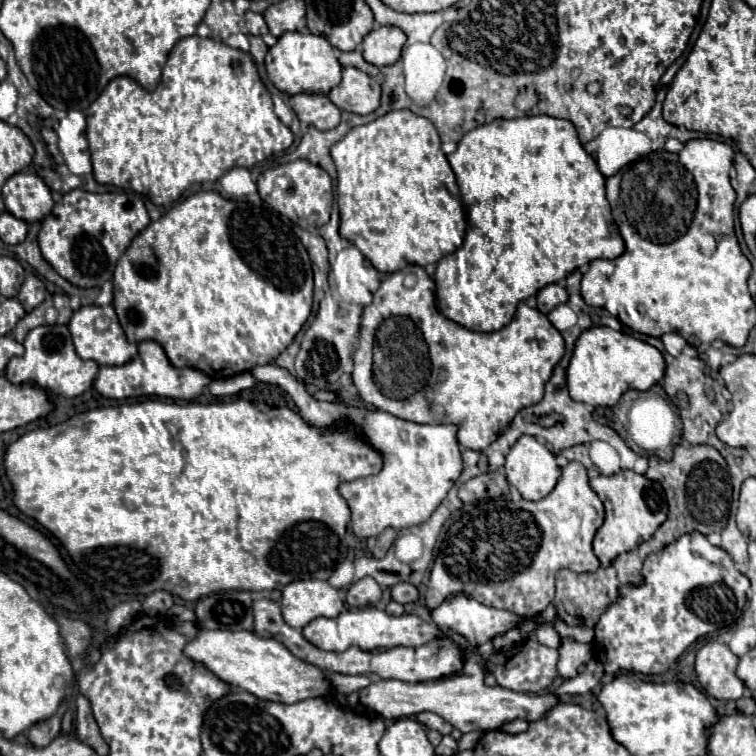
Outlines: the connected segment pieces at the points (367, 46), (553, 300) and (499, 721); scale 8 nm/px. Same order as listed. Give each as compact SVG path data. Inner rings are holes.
M382 25L378 29L372 29L364 41L362 41L362 53L364 59L372 65L392 65L400 59L402 45L406 43L406 35L402 29L392 25Z
M552 283L552 285L542 287L542 289L538 291L538 295L536 295L536 307L538 307L538 311L542 311L542 313L550 313L556 305L566 303L566 301L568 301L568 293L566 293L566 289L564 289L562 285L558 285L558 283Z
M472 655L470 659L472 659L472 673L458 673L452 677L426 681L426 683L404 683L394 679L374 681L370 687L360 691L360 703L374 709L384 719L400 719L422 711L432 711L438 713L444 721L448 721L454 729L462 733L494 731L514 719L524 719L528 723L540 721L542 717L546 717L550 709L554 709L554 705L560 703L560 697L554 693L532 695L532 693L510 691L504 687L488 687L484 683L478 657Z

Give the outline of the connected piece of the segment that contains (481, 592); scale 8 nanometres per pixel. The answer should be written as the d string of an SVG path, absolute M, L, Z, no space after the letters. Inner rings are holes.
M576 461L564 467L552 493L540 501L528 501L528 499L512 501L508 497L482 499L474 503L468 511L464 511L446 531L430 573L424 601L428 609L434 609L446 597L464 593L468 597L474 597L482 605L504 609L518 617L536 617L554 599L554 583L556 583L556 573L560 569L590 573L600 567L600 561L592 551L592 539L598 527L602 525L602 521L604 521L602 501L590 489L584 465Z

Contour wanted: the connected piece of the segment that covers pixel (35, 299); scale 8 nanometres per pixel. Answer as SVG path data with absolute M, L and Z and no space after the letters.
M28 275L24 279L20 291L18 291L18 299L20 299L20 303L24 305L26 311L30 311L36 305L40 305L44 301L44 295L46 295L46 287L36 275Z

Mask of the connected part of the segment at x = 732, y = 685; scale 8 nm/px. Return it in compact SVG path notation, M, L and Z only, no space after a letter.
M710 641L696 653L696 675L708 695L728 701L740 699L744 693L742 681L736 677L738 657L728 645Z

